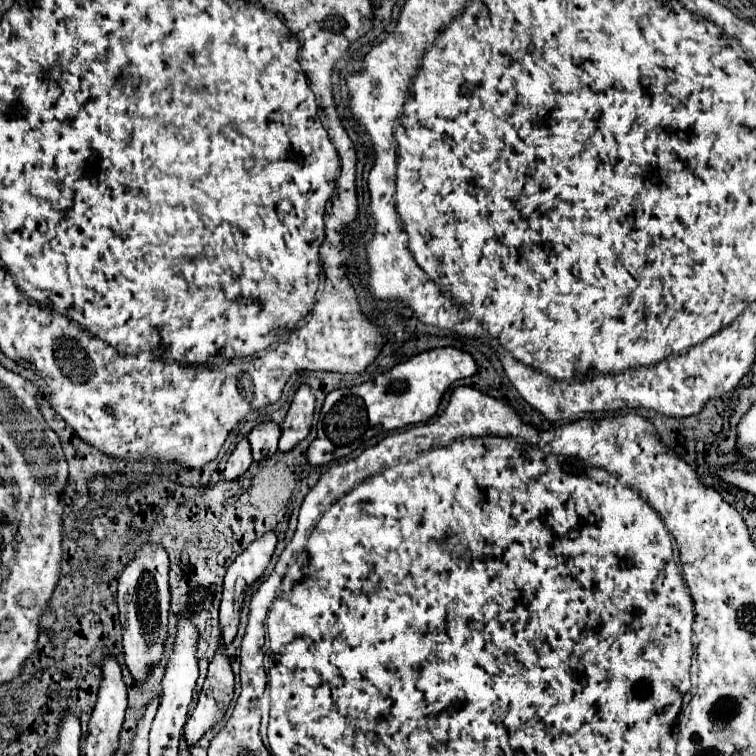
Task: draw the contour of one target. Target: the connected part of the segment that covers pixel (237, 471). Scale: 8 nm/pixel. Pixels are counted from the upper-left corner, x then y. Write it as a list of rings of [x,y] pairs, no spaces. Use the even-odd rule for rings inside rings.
[[[242,439],[236,449],[232,451],[228,463],[226,463],[226,469],[224,469],[224,479],[226,481],[234,481],[238,479],[240,475],[244,475],[248,471],[252,463],[252,453],[250,453],[250,443],[248,439]]]

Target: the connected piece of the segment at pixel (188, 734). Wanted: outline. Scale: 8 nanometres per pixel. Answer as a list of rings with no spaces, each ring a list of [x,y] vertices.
[[[220,643],[220,649],[216,651],[208,667],[208,675],[198,705],[184,725],[184,739],[188,747],[196,745],[202,739],[202,735],[226,715],[232,697],[234,697],[234,673],[230,667],[230,659],[224,655],[224,645]]]

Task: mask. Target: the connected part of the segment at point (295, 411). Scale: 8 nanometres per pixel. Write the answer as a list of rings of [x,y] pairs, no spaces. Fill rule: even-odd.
[[[300,385],[290,405],[290,411],[282,423],[282,437],[280,437],[280,453],[292,451],[306,435],[310,433],[314,419],[314,395],[308,385]]]

